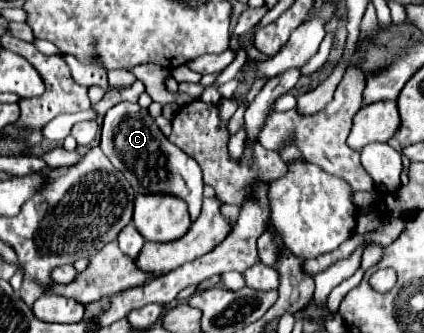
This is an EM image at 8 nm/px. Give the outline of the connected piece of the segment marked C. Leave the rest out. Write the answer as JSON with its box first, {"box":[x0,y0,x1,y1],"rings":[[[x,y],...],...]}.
{"box":[101,101,203,219],"rings":[[[121,101],[111,107],[103,119],[101,149],[111,163],[127,177],[137,193],[171,193],[179,195],[189,205],[191,219],[197,219],[203,201],[203,173],[197,161],[173,145],[157,127],[149,109],[137,103]]]}

